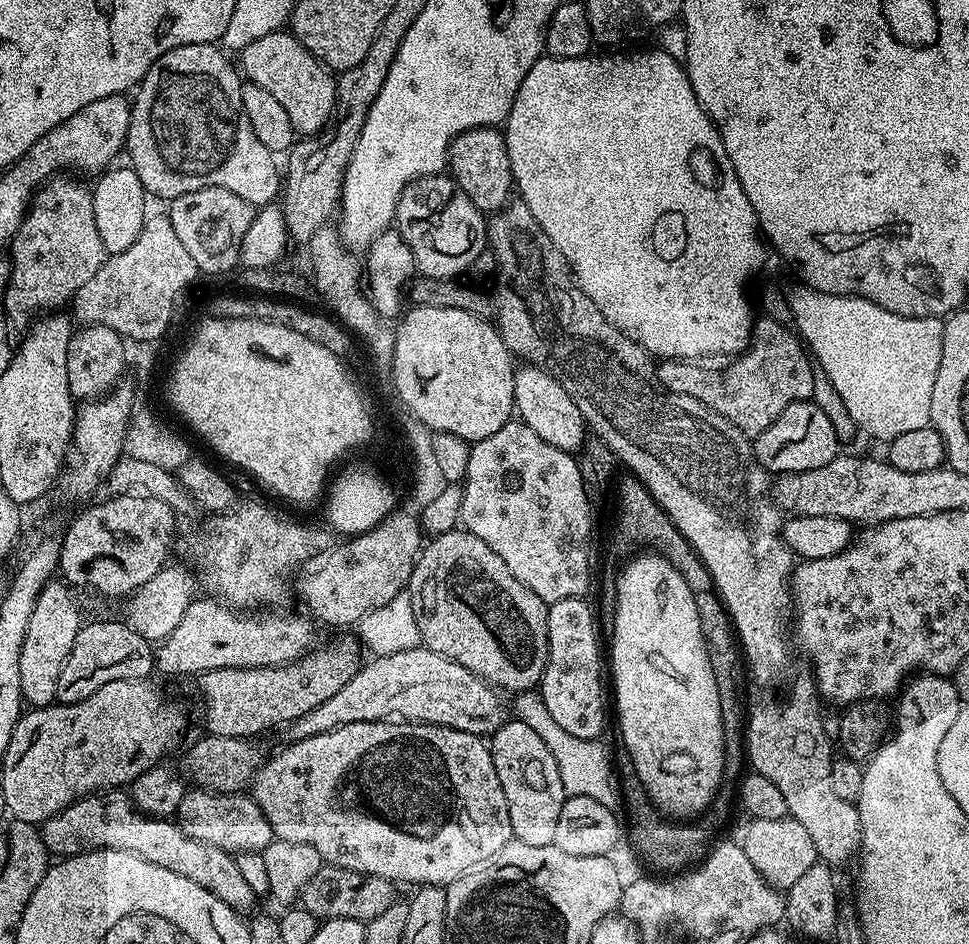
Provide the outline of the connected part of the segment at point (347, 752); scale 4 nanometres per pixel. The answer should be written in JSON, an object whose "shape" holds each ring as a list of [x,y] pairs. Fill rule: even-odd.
{"shape":[[[354,722],[338,726],[329,732],[314,734],[314,738],[302,738],[291,741],[289,748],[281,750],[277,756],[263,761],[250,785],[250,795],[256,805],[266,814],[266,822],[272,827],[272,835],[277,840],[286,842],[306,842],[318,850],[321,861],[337,864],[346,870],[358,870],[362,874],[378,874],[393,882],[401,880],[411,886],[447,886],[453,884],[462,874],[479,864],[485,864],[502,846],[513,840],[510,826],[510,810],[506,806],[506,794],[502,794],[502,782],[498,782],[498,770],[494,770],[494,758],[491,747],[481,737],[466,734],[437,724],[413,724],[411,722]]]}

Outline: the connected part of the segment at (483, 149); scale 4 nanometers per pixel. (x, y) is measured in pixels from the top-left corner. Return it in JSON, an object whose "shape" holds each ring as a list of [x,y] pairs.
{"shape":[[[495,127],[471,128],[469,132],[458,134],[448,148],[447,167],[455,187],[466,193],[480,212],[495,214],[509,203],[508,195],[513,195],[514,181],[503,131]]]}

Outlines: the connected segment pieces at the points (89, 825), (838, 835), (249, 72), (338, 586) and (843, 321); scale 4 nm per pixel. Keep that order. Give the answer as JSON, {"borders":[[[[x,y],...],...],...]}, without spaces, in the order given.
{"borders":[[[[108,790],[103,794],[80,797],[69,808],[63,808],[45,820],[40,828],[40,837],[49,853],[56,858],[80,856],[93,848],[126,850],[130,854],[138,854],[138,858],[146,858],[146,862],[154,862],[154,866],[162,866],[162,870],[170,870],[174,874],[182,874],[182,878],[190,878],[190,882],[198,882],[202,890],[210,890],[214,898],[226,902],[226,906],[238,913],[247,913],[247,908],[254,903],[253,894],[238,871],[233,853],[218,850],[218,846],[210,846],[208,842],[198,842],[198,838],[190,838],[171,819],[137,812],[129,793],[124,790]]],[[[808,675],[800,676],[793,682],[788,697],[781,704],[776,700],[764,700],[753,712],[751,709],[746,720],[746,760],[755,772],[770,778],[770,782],[778,786],[782,798],[786,798],[788,815],[808,831],[816,847],[817,857],[833,869],[839,870],[843,864],[848,864],[851,860],[853,863],[860,851],[860,815],[855,804],[844,801],[833,789],[830,766],[834,759],[834,740],[829,729],[828,732],[824,729],[819,706],[821,707],[818,703],[816,681]]],[[[291,31],[271,32],[266,34],[266,38],[258,38],[255,42],[250,42],[250,46],[246,46],[243,52],[239,53],[238,68],[247,83],[262,86],[262,90],[267,90],[286,109],[286,115],[290,117],[292,127],[297,133],[315,134],[332,119],[332,108],[336,105],[336,81],[333,73],[325,68],[315,56],[311,56],[296,41]]],[[[395,510],[389,513],[388,517],[385,518],[381,524],[374,526],[370,531],[359,534],[357,536],[349,537],[348,539],[342,540],[340,544],[336,546],[323,547],[311,556],[310,559],[301,561],[301,564],[297,567],[298,574],[296,576],[296,590],[300,594],[304,603],[307,604],[309,610],[307,611],[319,622],[322,621],[330,626],[348,626],[350,624],[355,625],[359,623],[359,620],[369,613],[370,610],[374,610],[378,606],[386,606],[386,602],[390,602],[390,598],[394,598],[398,593],[405,591],[408,587],[408,579],[412,573],[412,567],[416,564],[416,558],[420,555],[420,550],[422,547],[422,529],[420,527],[420,521],[415,515],[412,516],[408,512],[401,512],[401,510]]],[[[807,286],[799,287],[786,296],[791,323],[801,341],[810,349],[822,376],[837,391],[857,429],[887,442],[909,430],[929,427],[930,394],[934,394],[934,378],[942,358],[944,320],[938,316],[914,318],[894,314],[861,296],[839,296]]]]}

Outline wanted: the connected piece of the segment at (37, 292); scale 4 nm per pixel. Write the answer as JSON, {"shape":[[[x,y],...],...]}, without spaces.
{"shape":[[[56,174],[36,190],[32,203],[28,205],[28,213],[24,216],[20,228],[10,241],[10,267],[8,269],[8,285],[2,293],[4,312],[9,325],[13,329],[24,330],[41,314],[52,314],[74,299],[76,292],[98,274],[103,266],[106,253],[104,243],[98,232],[98,222],[94,216],[92,188],[84,185],[83,179],[72,174]]]}

